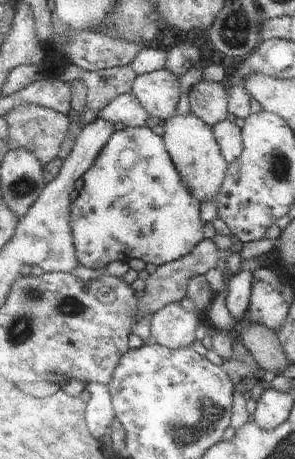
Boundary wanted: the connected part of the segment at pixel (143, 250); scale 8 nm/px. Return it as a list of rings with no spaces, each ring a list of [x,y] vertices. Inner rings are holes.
[[[125,127],[114,132],[96,163],[82,176],[83,187],[72,202],[71,228],[77,260],[85,268],[105,269],[111,262],[140,258],[158,267],[193,252],[203,236],[201,201],[173,164],[165,139],[149,127]]]

